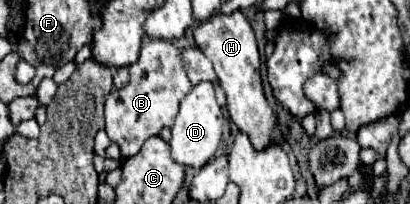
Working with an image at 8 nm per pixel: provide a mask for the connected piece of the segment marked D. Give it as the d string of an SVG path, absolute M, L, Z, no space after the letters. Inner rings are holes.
M201 81L181 101L179 115L175 119L175 125L171 127L171 133L173 133L171 141L169 141L169 145L171 145L171 159L175 163L179 163L179 165L201 169L205 163L211 161L211 157L215 157L215 153L217 153L217 149L221 145L223 125L225 125L225 117L223 117L221 107L215 101L213 85L209 81Z

